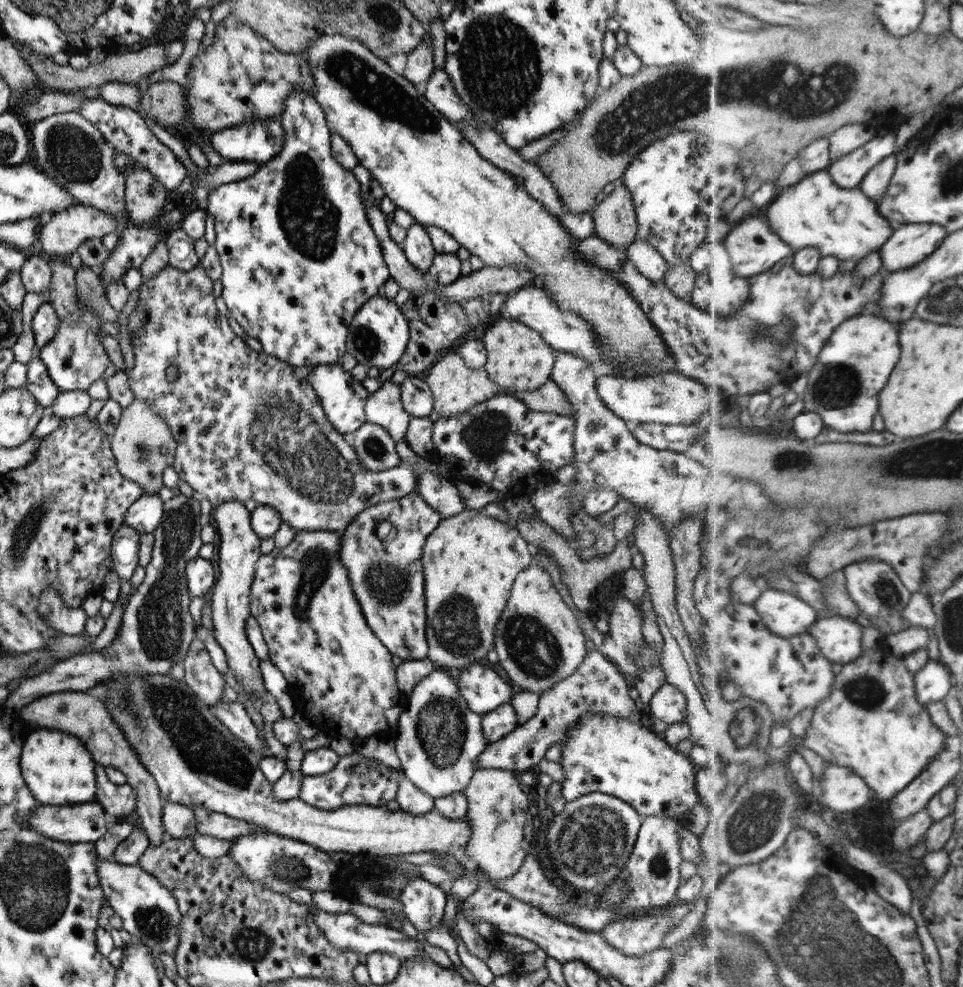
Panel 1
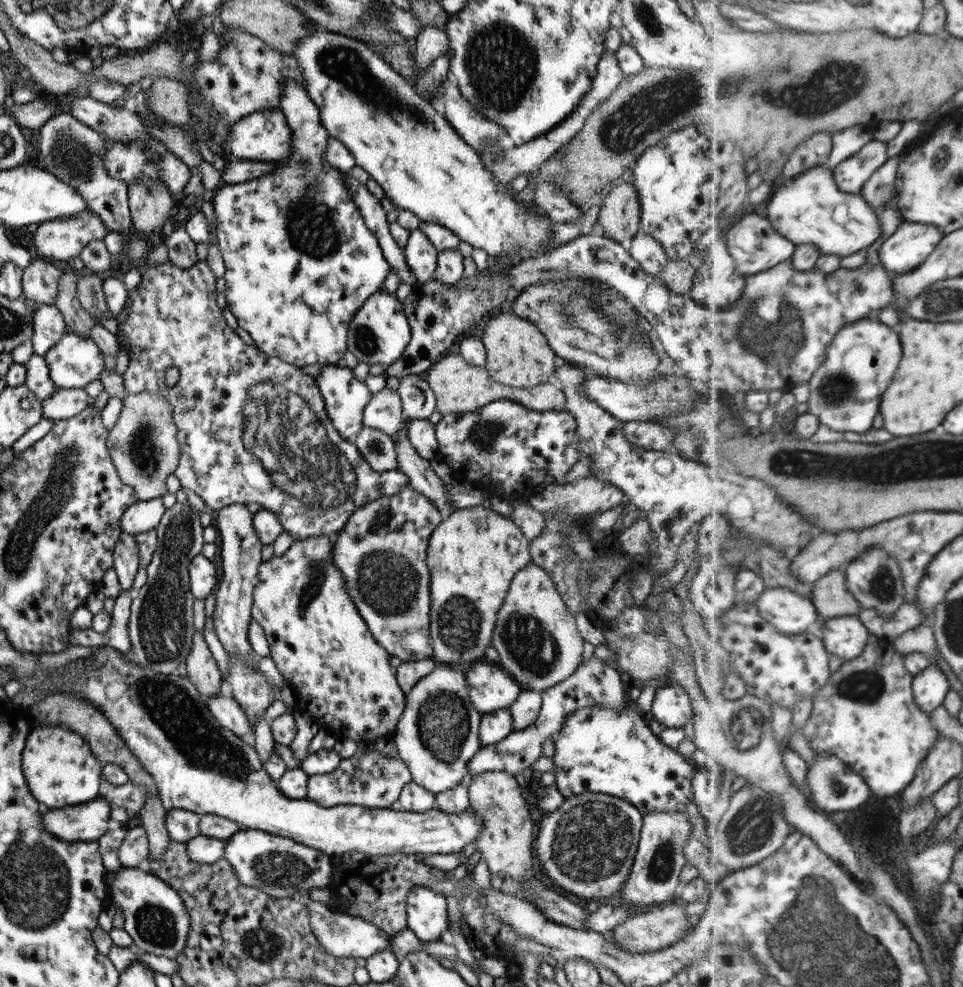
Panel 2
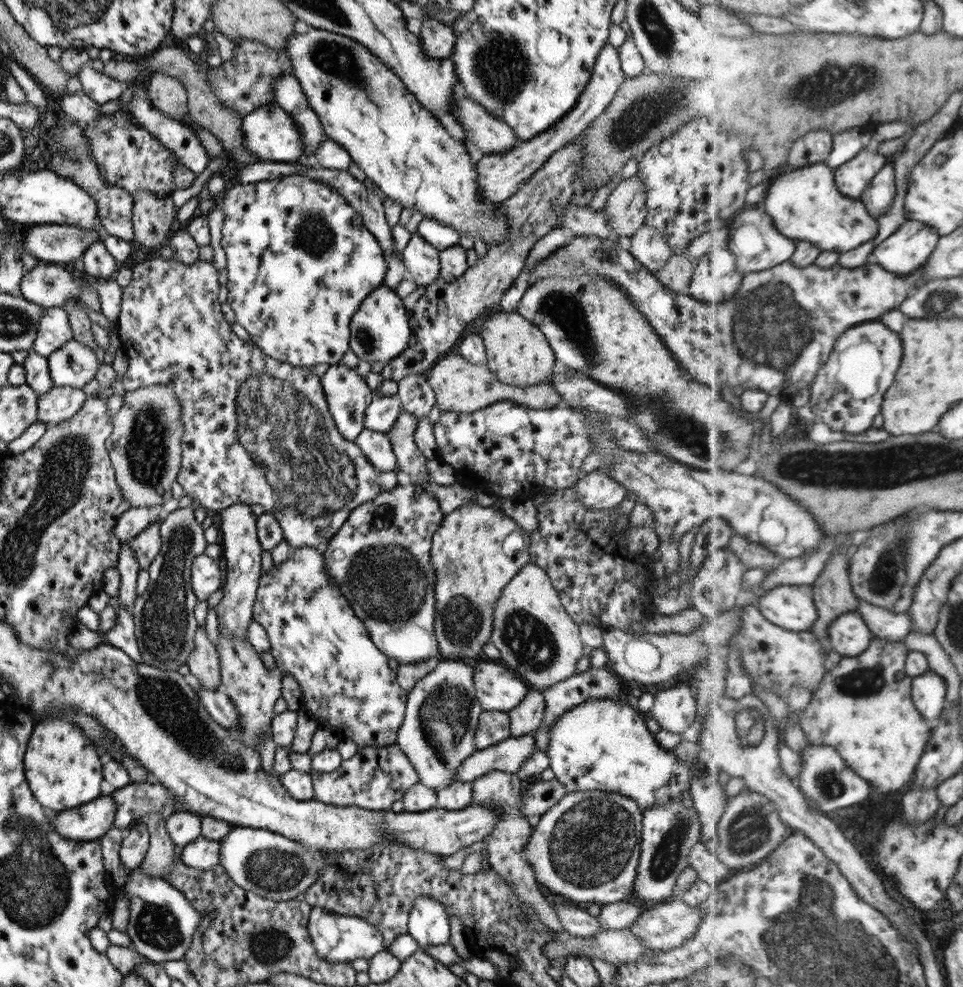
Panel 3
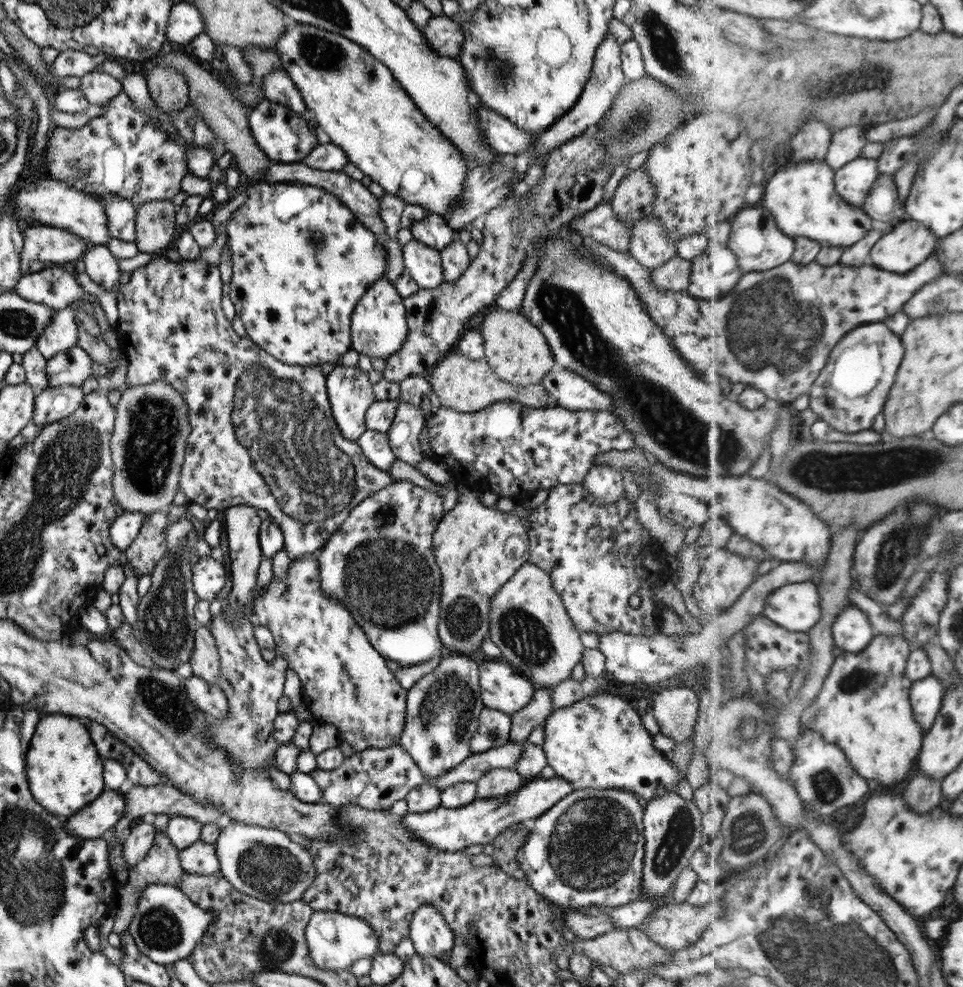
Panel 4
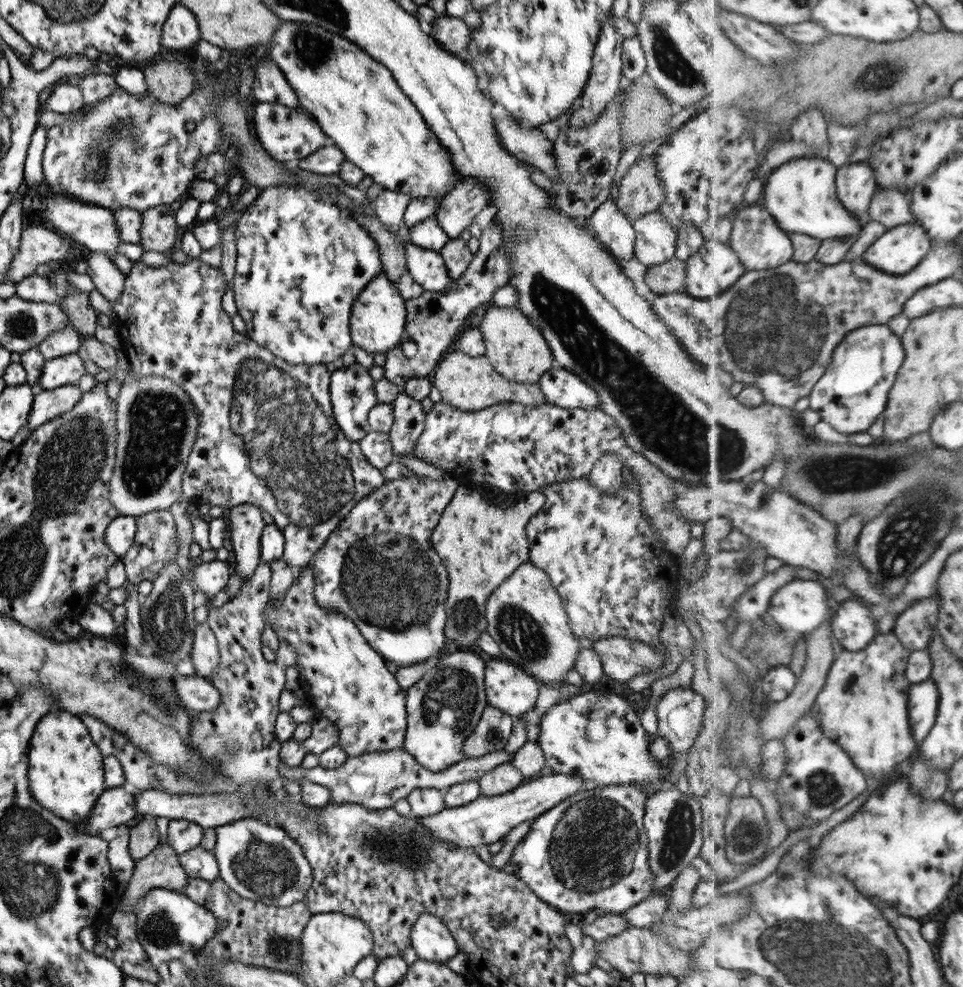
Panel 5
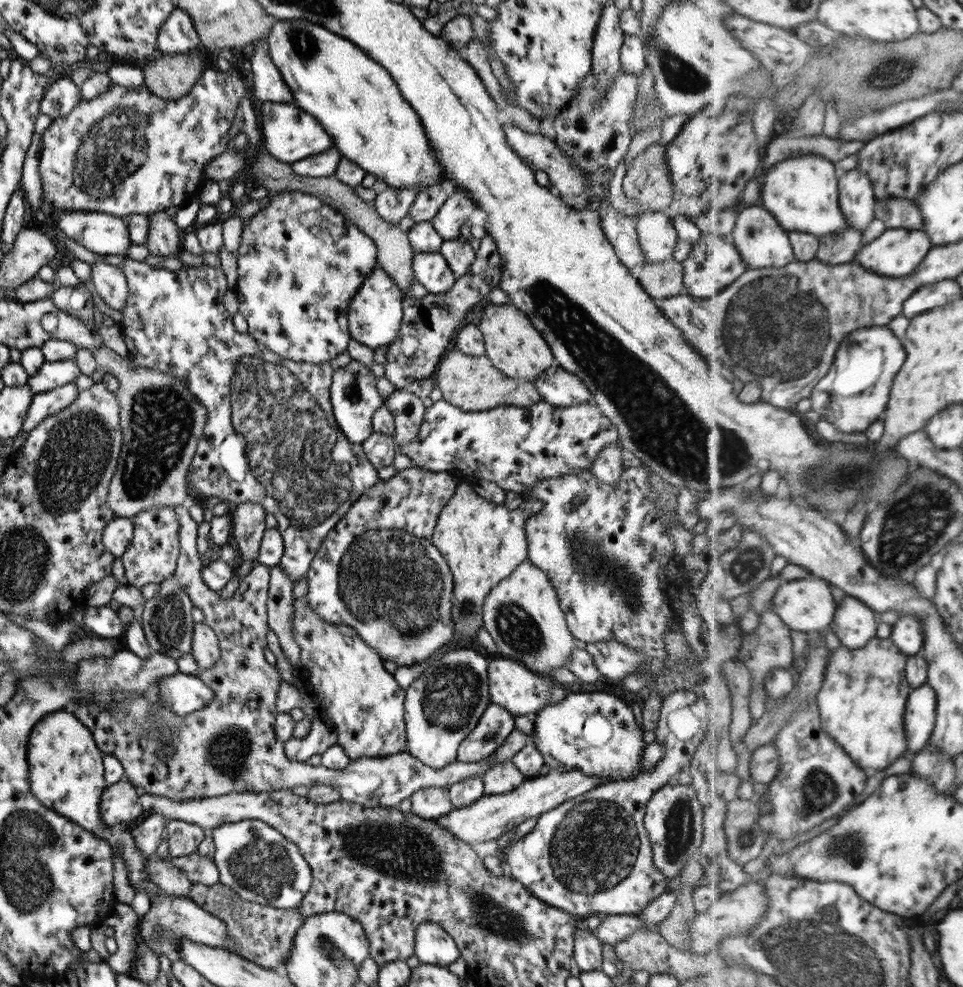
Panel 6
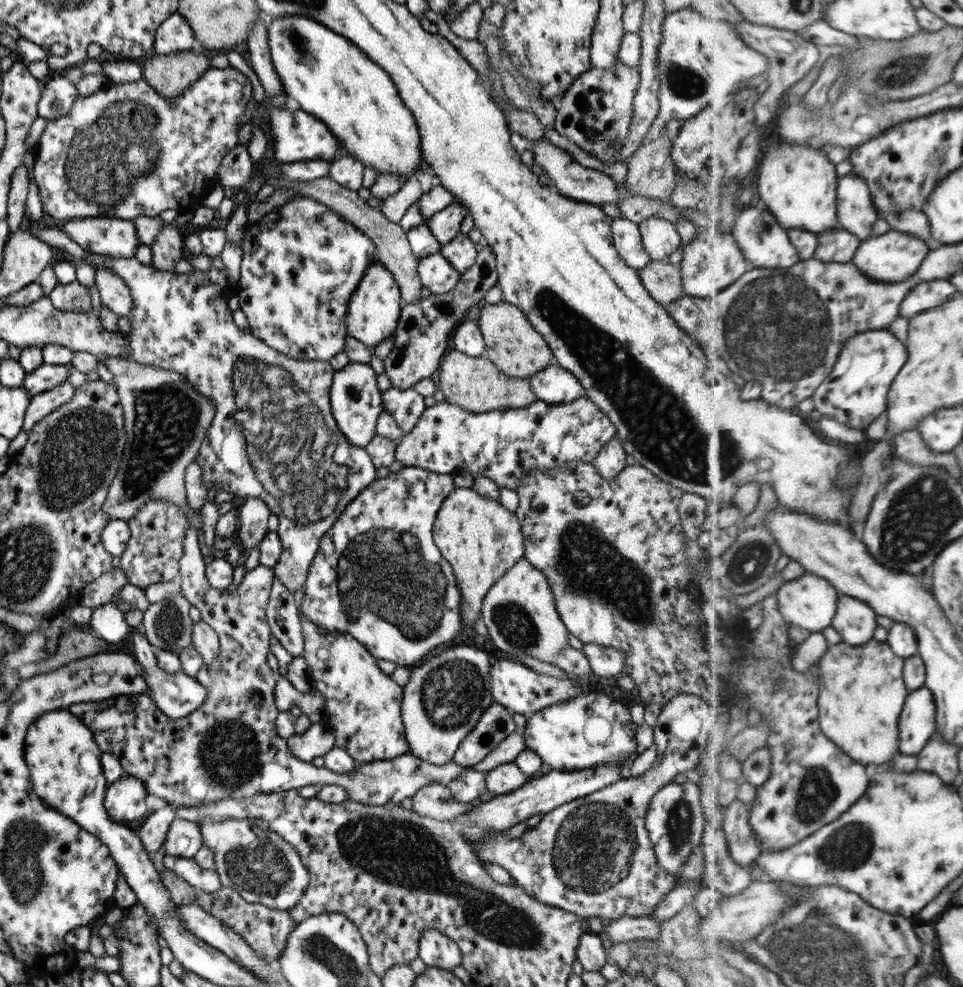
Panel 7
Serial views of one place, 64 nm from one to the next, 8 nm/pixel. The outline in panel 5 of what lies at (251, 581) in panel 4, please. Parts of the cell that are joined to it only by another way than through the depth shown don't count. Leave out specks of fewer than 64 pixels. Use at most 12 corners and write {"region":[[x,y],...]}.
{"region":[[252,504],[226,511],[227,539],[243,583],[261,563],[264,528]]}

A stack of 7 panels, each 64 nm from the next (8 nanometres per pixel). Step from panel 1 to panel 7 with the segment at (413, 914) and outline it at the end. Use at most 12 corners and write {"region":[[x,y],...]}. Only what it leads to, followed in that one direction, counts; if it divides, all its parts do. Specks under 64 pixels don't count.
{"region":[[426,929],[418,956],[428,967],[452,971],[464,964],[456,942]]}

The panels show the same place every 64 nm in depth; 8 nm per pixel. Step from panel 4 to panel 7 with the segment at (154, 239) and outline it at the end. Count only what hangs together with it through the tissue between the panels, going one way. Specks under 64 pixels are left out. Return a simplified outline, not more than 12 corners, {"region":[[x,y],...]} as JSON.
{"region":[[164,222],[150,247],[152,266],[174,271],[186,254],[184,237]]}

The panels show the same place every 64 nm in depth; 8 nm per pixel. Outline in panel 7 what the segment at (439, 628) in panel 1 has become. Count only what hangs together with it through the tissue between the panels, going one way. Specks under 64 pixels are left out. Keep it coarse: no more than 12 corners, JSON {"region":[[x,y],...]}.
{"region":[[455,487],[433,539],[473,628],[494,583],[524,558],[522,523]]}

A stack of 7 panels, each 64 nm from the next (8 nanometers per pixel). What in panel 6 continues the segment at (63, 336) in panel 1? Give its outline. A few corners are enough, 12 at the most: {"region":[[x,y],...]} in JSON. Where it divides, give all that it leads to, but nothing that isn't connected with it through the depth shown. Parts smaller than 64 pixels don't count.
{"region":[[74,359],[45,361],[26,385],[34,394],[74,383]]}

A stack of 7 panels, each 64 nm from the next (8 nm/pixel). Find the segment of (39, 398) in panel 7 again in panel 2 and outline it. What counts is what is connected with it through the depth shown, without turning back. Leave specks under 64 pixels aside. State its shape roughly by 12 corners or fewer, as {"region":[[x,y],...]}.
{"region":[[58,388],[42,401],[53,422],[80,414],[93,398],[84,389]]}

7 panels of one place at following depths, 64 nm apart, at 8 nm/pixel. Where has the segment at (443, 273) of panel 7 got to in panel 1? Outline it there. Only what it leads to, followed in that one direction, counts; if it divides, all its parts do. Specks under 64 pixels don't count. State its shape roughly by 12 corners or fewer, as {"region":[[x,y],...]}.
{"region":[[426,227],[408,228],[402,248],[417,270],[427,274],[437,252]]}

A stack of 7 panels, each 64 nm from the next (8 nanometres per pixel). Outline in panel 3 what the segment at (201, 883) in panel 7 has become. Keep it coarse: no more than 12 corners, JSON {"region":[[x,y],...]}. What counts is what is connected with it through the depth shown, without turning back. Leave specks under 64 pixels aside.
{"region":[[200,836],[183,846],[180,860],[202,871],[220,864],[220,841]]}

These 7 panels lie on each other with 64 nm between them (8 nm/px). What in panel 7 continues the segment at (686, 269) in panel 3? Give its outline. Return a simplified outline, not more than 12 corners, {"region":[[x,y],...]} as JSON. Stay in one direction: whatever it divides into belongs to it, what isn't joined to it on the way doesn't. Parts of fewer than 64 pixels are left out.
{"region":[[651,260],[638,273],[661,305],[684,296],[680,266]]}

